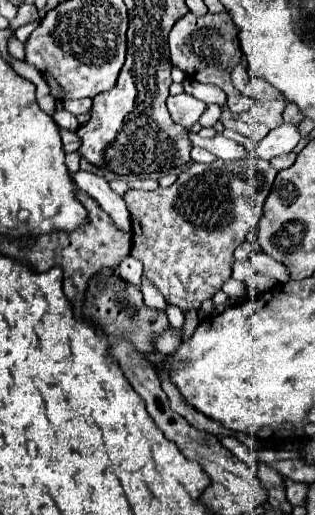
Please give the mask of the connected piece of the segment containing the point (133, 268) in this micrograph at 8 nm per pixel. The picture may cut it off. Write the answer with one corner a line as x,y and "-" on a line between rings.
128,255
128,257
124,257
124,259
120,261
118,269
120,269
122,279
126,279
126,281
130,281
130,283
134,283
134,285
140,285
140,277
142,277
142,263
140,263
138,259
134,259
132,255

